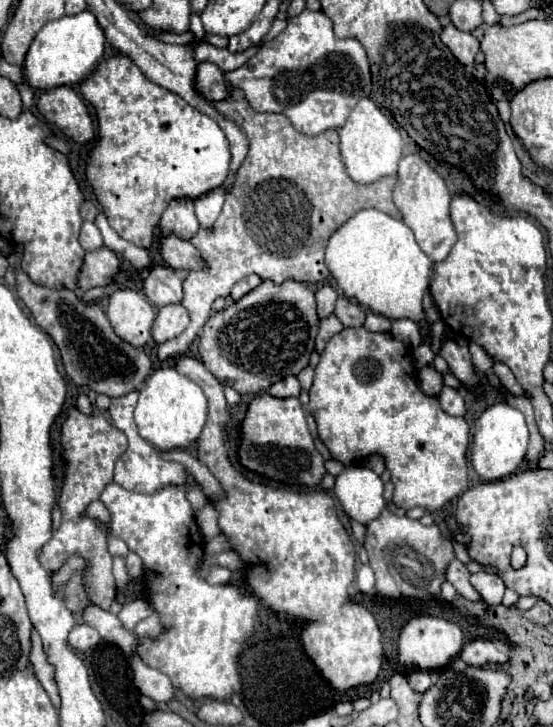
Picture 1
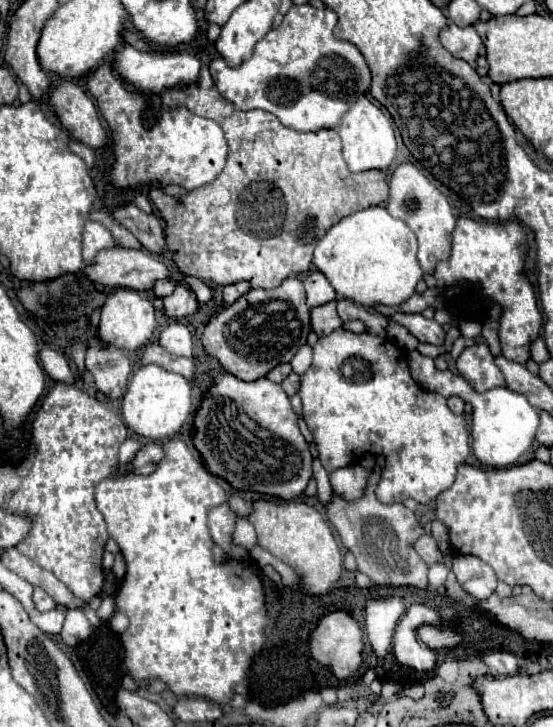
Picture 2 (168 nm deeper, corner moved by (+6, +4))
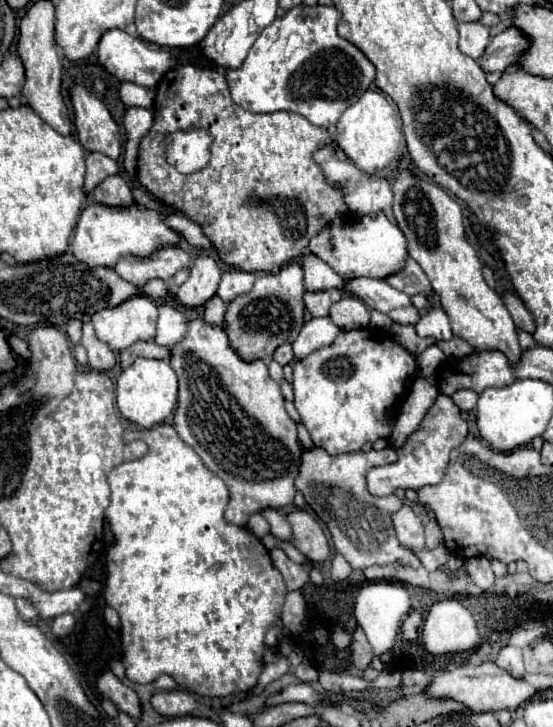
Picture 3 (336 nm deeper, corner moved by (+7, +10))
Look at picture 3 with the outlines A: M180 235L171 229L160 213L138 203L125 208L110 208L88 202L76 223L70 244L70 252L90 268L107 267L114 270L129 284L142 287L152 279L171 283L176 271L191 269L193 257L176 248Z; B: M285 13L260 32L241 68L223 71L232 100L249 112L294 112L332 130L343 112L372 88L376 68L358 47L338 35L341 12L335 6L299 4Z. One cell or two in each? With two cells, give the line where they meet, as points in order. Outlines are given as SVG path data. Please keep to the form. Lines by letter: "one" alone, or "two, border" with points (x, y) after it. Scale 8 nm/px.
A: two, border (174, 247), (160, 247), (145, 256), (135, 254), (122, 255), (110, 267)
B: one

